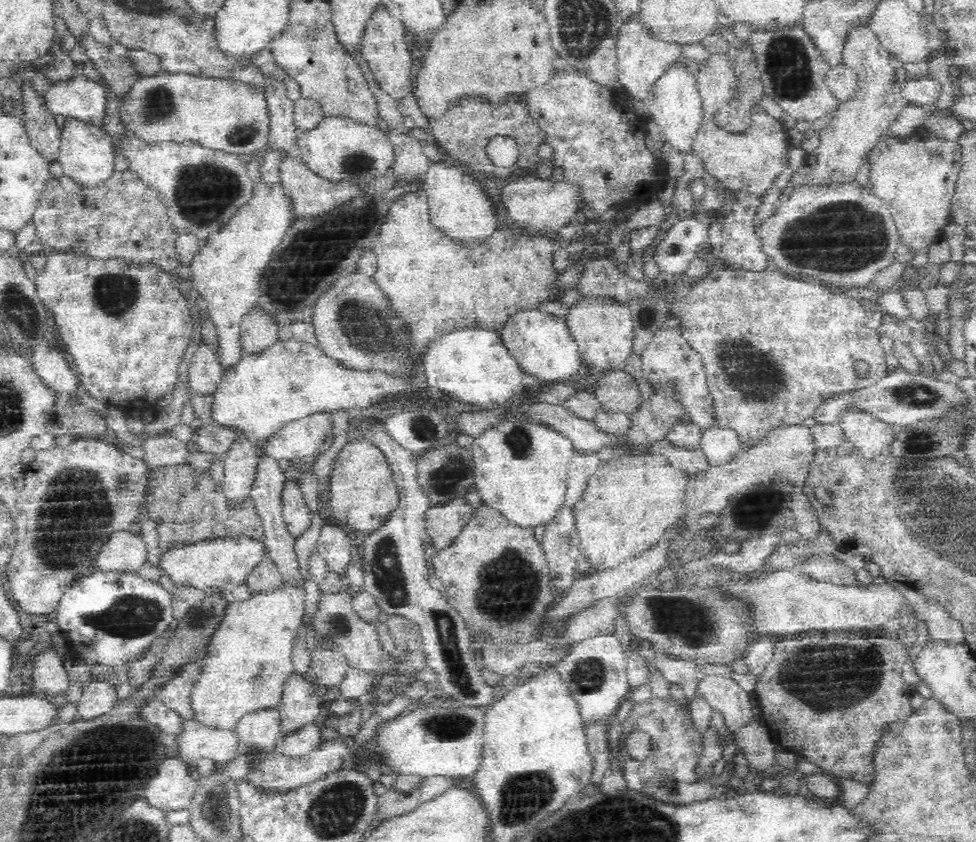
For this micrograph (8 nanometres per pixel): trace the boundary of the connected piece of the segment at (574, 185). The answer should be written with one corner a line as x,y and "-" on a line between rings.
524,174
520,178
508,180
499,203
504,205
506,216
520,222
529,230
553,230
556,232
562,226
571,224
570,218
580,212
584,206
584,185
580,181
570,179
554,180
554,178
542,178
534,174

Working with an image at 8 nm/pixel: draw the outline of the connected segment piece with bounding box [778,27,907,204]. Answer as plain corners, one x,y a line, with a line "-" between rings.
870,27
850,34
843,50
842,62
857,70
857,92
833,112
832,119
819,133
820,144
806,154
802,170
792,173
791,179
782,188
779,204
786,202
798,186
836,188
855,182
859,168
866,163
865,154
875,143
877,136
884,134
888,126
898,118
907,101
902,86
896,81
896,70
890,65
892,57

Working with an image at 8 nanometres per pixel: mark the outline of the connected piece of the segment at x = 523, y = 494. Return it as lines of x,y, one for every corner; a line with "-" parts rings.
506,411
504,416
482,431
472,442
471,452
474,462
474,484
482,495
483,503
506,514
508,519
520,526
536,526
540,522
548,522
556,509
565,503
567,492
566,478
575,452
575,444
553,424
531,416
528,411

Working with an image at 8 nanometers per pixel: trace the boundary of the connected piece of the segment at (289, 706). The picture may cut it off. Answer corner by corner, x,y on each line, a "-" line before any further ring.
294,672
285,682
279,710
279,739
300,730
307,724
314,723
320,715
320,698
313,695
315,689
308,681

